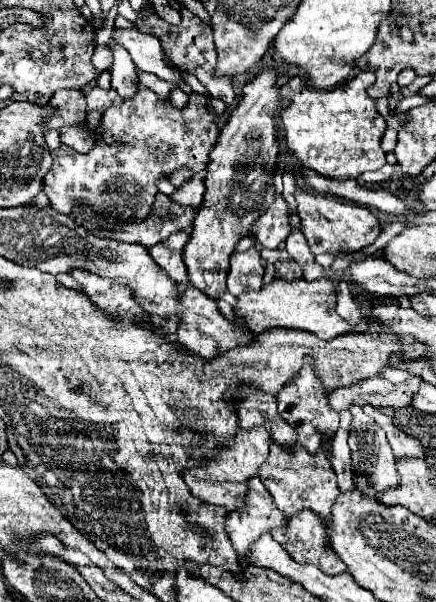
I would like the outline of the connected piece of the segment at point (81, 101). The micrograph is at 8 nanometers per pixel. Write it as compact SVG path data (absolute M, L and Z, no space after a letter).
M57 90L53 98L49 100L51 108L59 108L57 116L51 116L45 124L45 132L51 128L63 128L63 126L75 126L83 124L87 118L87 102L83 92L77 90Z

